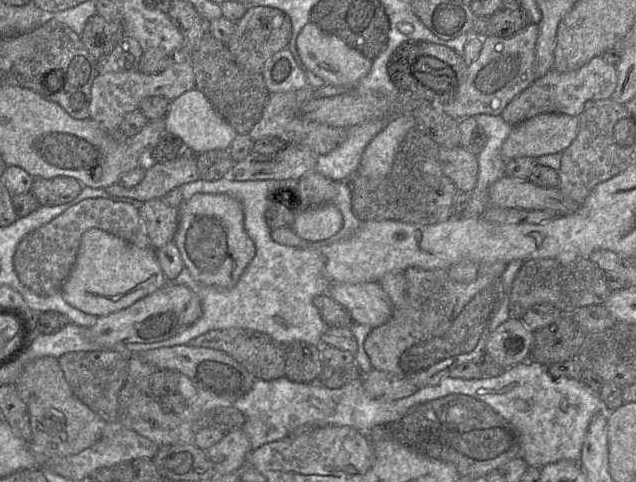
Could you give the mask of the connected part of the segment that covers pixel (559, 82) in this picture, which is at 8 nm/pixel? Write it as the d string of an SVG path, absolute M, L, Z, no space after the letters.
M601 56L594 57L587 64L574 71L559 72L552 69L514 97L503 109L500 116L511 126L543 113L579 116L588 101L611 98L616 89L617 81L617 68L608 64Z

